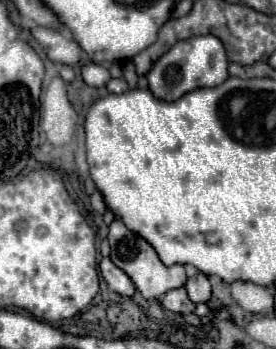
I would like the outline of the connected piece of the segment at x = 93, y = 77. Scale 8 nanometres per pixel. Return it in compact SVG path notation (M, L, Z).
M85 63L81 67L81 77L91 87L103 87L111 79L109 71L103 65L97 65L97 63Z

